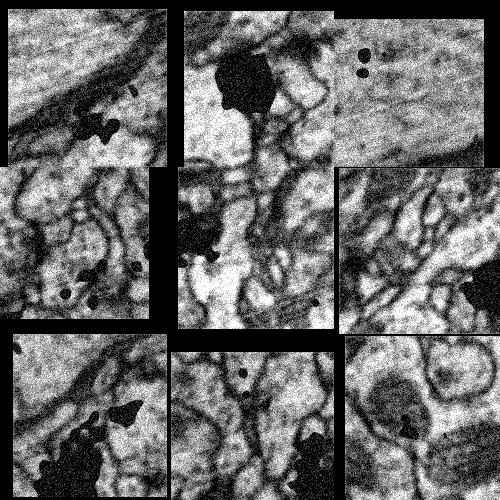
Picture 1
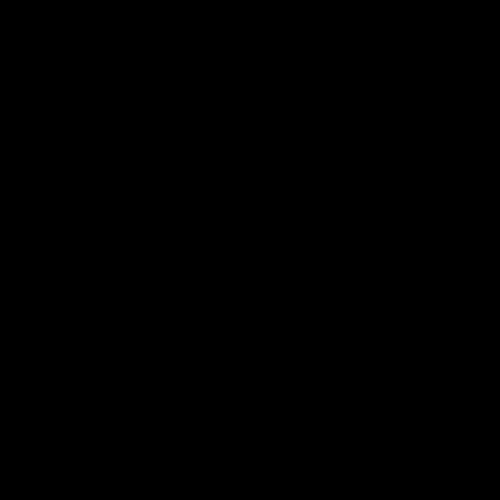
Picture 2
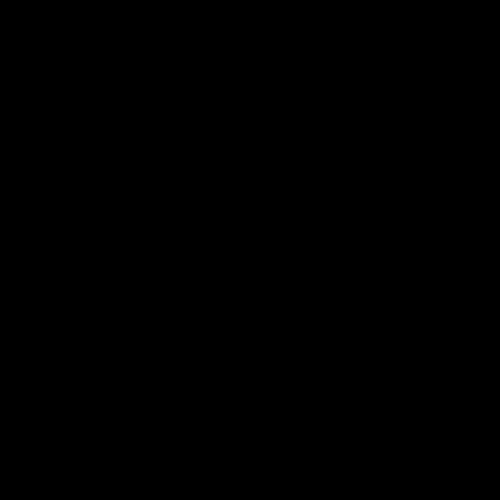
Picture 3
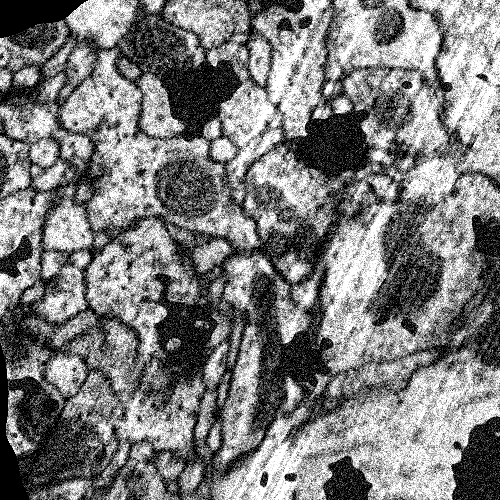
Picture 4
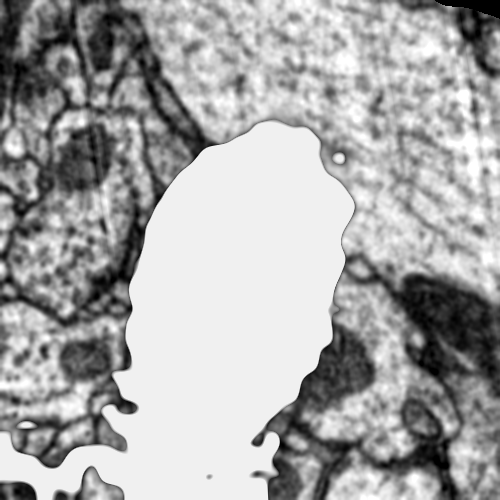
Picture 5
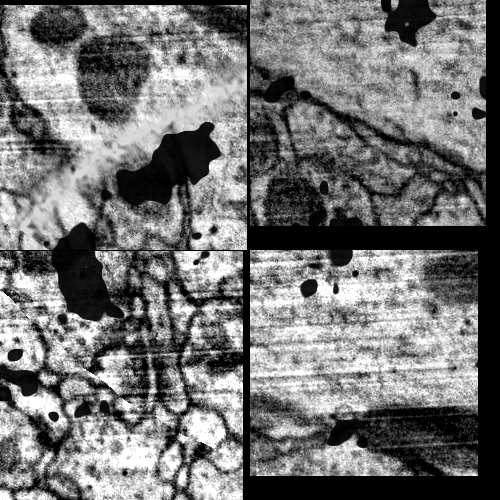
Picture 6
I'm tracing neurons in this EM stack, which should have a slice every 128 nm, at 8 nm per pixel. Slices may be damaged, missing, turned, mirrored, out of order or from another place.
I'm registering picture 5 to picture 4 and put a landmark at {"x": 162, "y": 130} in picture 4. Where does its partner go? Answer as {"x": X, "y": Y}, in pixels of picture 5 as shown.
{"x": 51, "y": 410}

